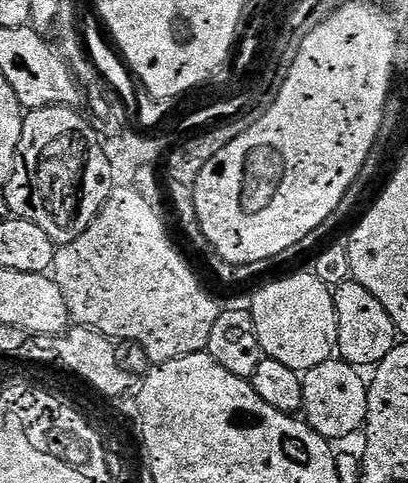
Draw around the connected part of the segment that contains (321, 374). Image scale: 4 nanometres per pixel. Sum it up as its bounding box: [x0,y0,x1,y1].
[302,359,368,443]

